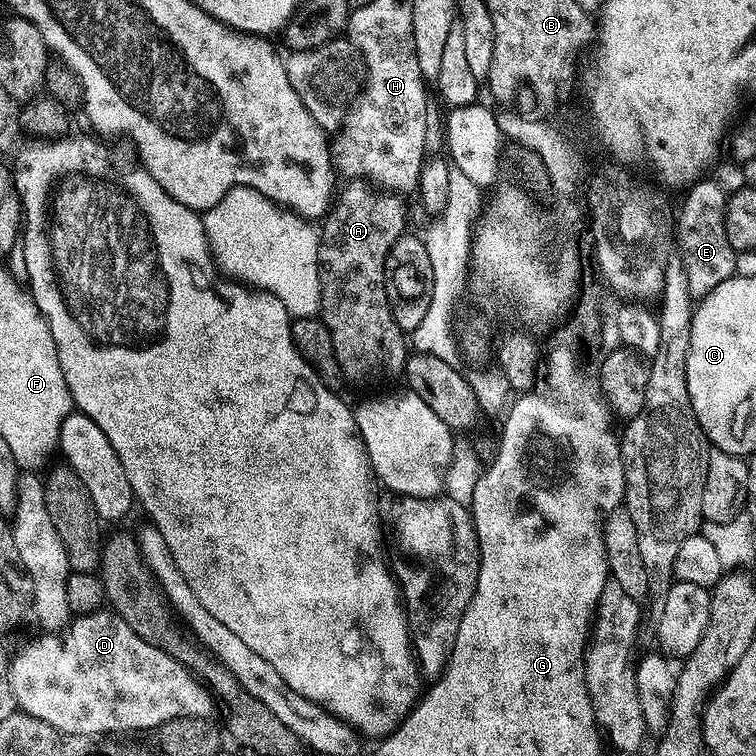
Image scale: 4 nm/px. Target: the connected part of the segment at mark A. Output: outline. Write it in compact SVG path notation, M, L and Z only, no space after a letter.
M352 182L347 186L349 188L341 196L339 193L335 197L330 211L323 217L322 227L320 228L320 311L318 316L319 319L323 320L326 330L330 330L330 339L334 342L334 354L338 358L338 366L342 370L345 381L349 385L352 383L357 384L360 388L364 388L367 384L380 384L383 380L392 380L395 376L399 377L403 373L404 364L410 355L410 348L406 343L406 333L400 329L398 322L394 322L392 304L388 300L388 291L384 285L386 258L390 254L390 246L394 246L394 242L398 242L398 238L405 235L406 228L404 228L404 223L408 220L408 212L404 209L404 204L400 201L403 199L399 195L387 190L373 190L364 182Z

